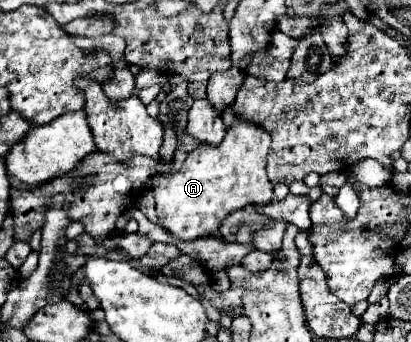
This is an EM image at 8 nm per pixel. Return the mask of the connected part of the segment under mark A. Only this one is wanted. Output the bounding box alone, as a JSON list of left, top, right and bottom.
[152,117,272,241]

